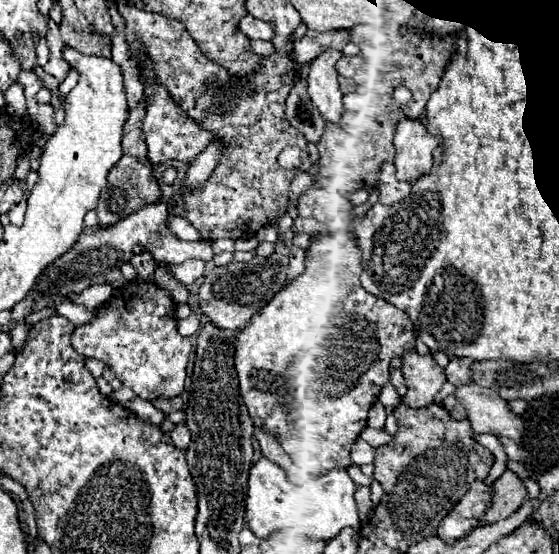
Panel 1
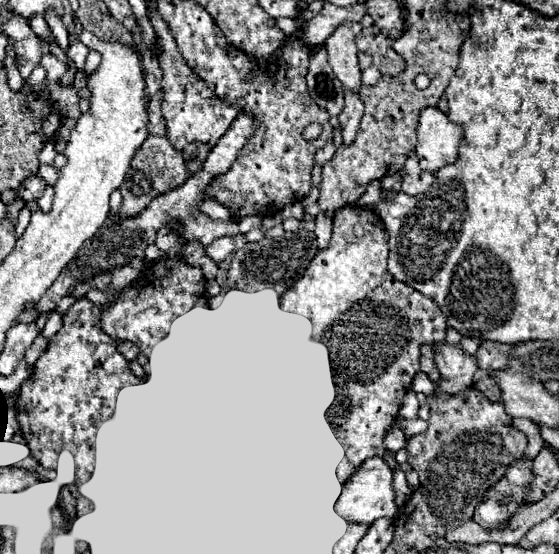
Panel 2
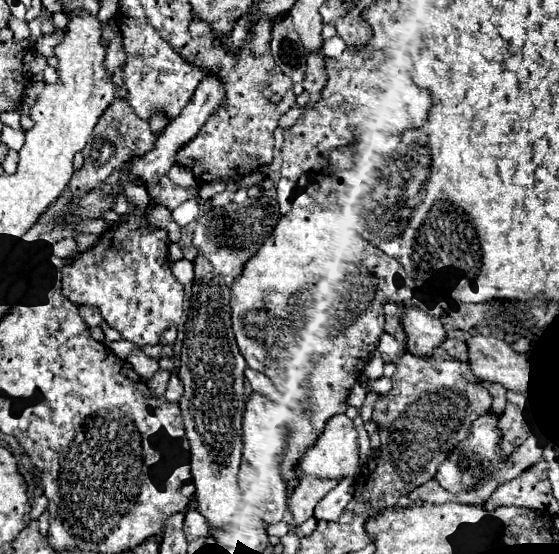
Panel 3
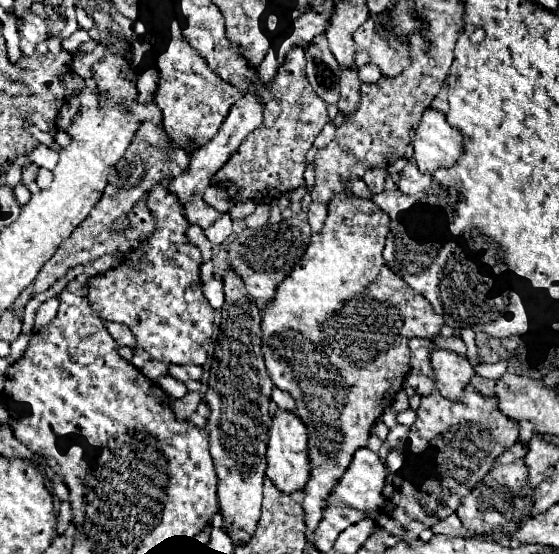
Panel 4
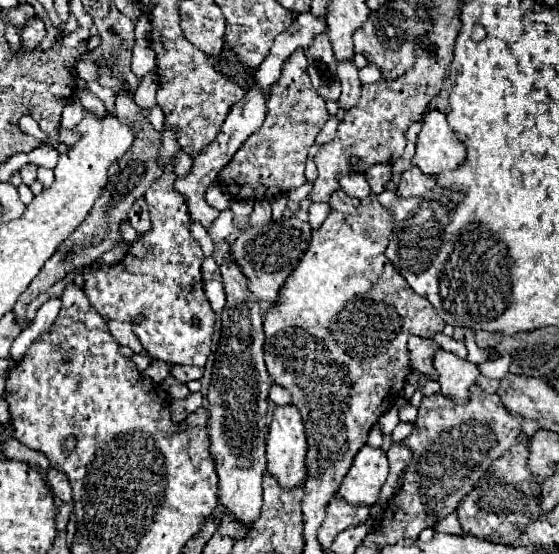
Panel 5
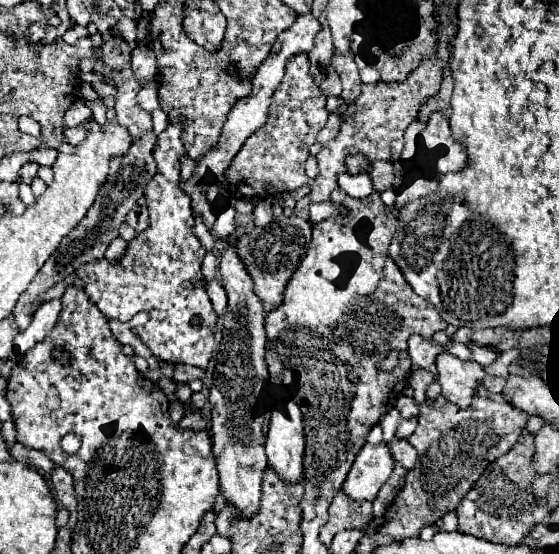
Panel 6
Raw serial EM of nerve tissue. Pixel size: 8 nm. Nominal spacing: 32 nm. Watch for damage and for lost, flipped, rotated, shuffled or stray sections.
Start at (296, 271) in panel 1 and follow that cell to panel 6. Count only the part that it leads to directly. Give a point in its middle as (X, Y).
(319, 212)

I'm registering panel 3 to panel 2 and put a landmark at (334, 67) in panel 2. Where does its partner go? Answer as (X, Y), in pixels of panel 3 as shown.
(298, 35)

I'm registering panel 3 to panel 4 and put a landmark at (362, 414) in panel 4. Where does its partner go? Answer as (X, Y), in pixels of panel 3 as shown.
(338, 380)

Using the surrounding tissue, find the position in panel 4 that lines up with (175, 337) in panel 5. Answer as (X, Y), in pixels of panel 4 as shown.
(175, 337)

